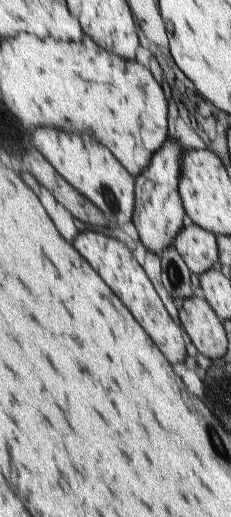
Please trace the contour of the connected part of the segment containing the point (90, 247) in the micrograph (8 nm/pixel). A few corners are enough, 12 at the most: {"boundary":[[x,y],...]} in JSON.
{"boundary":[[93,231],[73,243],[173,365],[186,345],[127,245]]}

